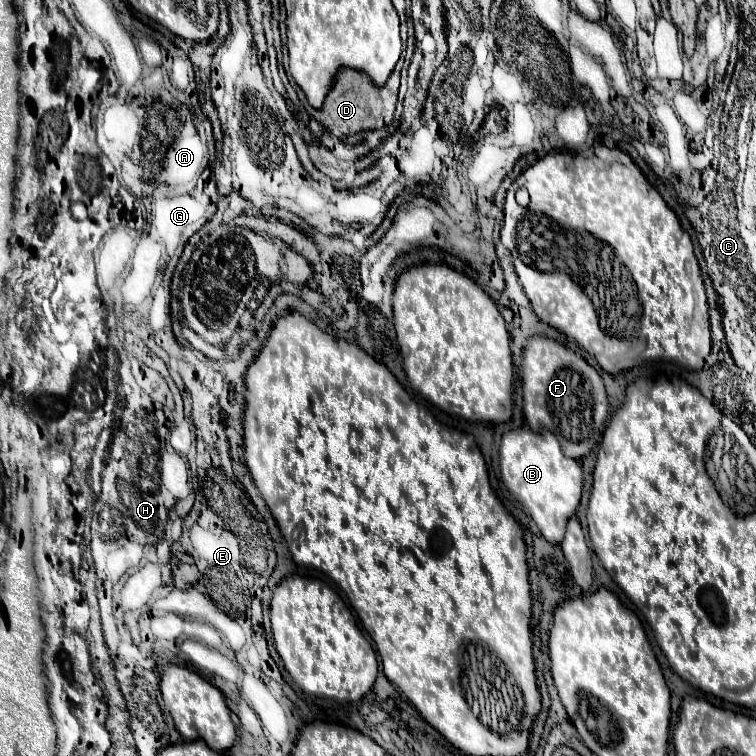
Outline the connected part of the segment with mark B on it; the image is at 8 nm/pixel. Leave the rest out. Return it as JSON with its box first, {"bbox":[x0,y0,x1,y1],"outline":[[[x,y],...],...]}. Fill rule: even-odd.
{"bbox":[499,425,583,543],"outline":[[[527,425],[503,433],[501,447],[499,447],[499,469],[501,469],[501,481],[505,487],[515,495],[521,505],[527,509],[539,531],[549,543],[561,543],[561,537],[565,533],[565,521],[575,515],[577,505],[581,501],[581,491],[583,491],[583,471],[581,465],[575,459],[569,459],[561,453],[561,445],[553,433],[547,429],[541,429],[539,433],[531,431]]]}

